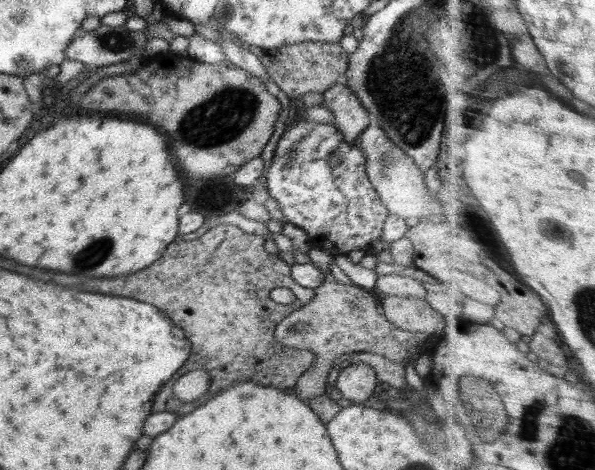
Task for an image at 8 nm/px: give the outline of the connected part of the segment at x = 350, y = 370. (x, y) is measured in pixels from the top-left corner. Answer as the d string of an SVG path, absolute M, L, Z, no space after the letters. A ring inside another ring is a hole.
M366 363L344 365L335 386L345 399L355 404L368 404L372 401L378 379L376 372Z

